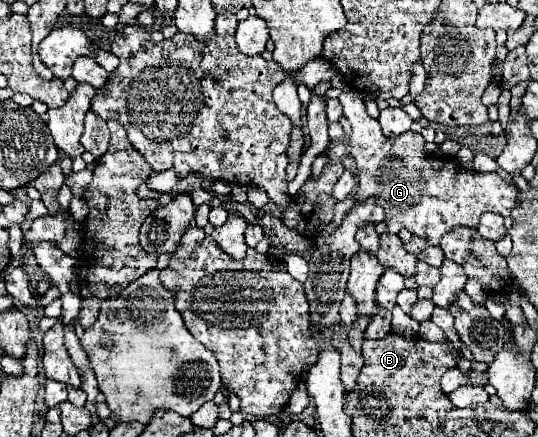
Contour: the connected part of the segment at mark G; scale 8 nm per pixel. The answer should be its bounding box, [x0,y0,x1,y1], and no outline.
[339,90,517,246]

